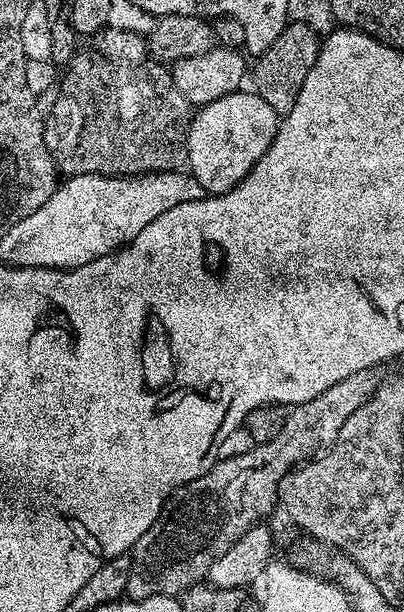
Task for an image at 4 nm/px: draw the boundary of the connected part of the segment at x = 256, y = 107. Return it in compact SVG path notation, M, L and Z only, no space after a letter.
M239 90L224 98L216 98L216 102L201 105L193 113L186 130L186 164L189 175L194 176L196 182L200 182L200 186L204 186L204 190L211 196L232 190L250 173L252 166L260 162L264 150L268 150L278 129L279 119L279 113L274 112L272 106L268 106L268 102L264 102L264 98L260 98L253 90Z

